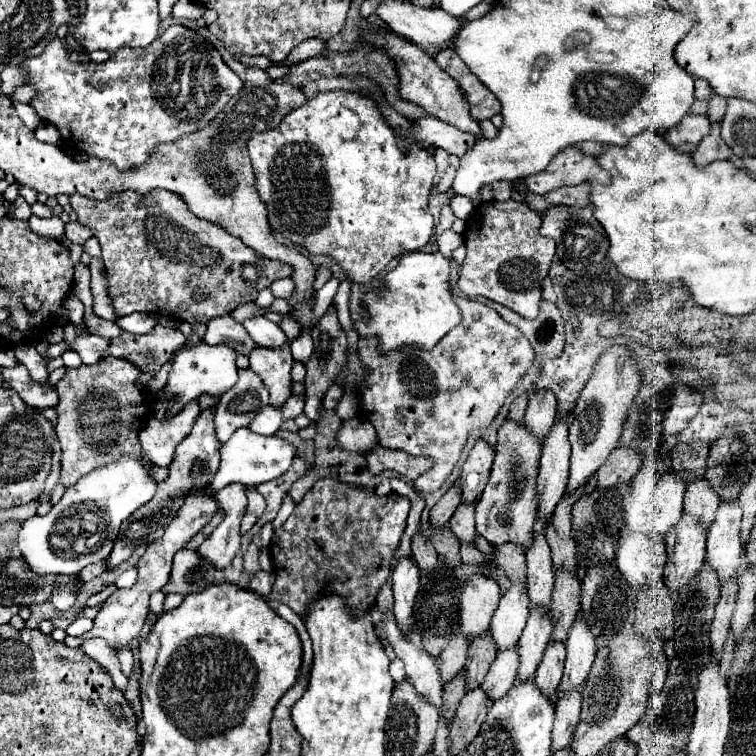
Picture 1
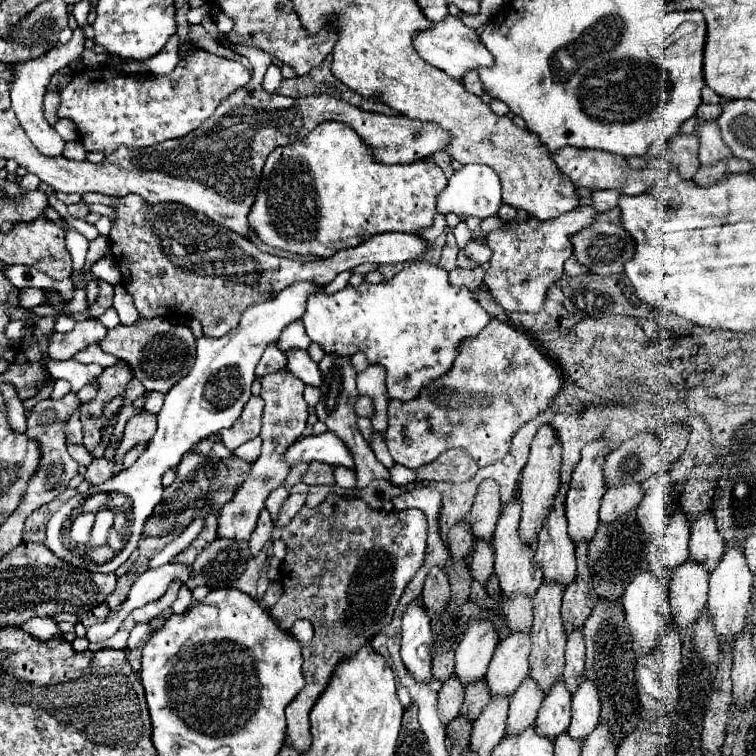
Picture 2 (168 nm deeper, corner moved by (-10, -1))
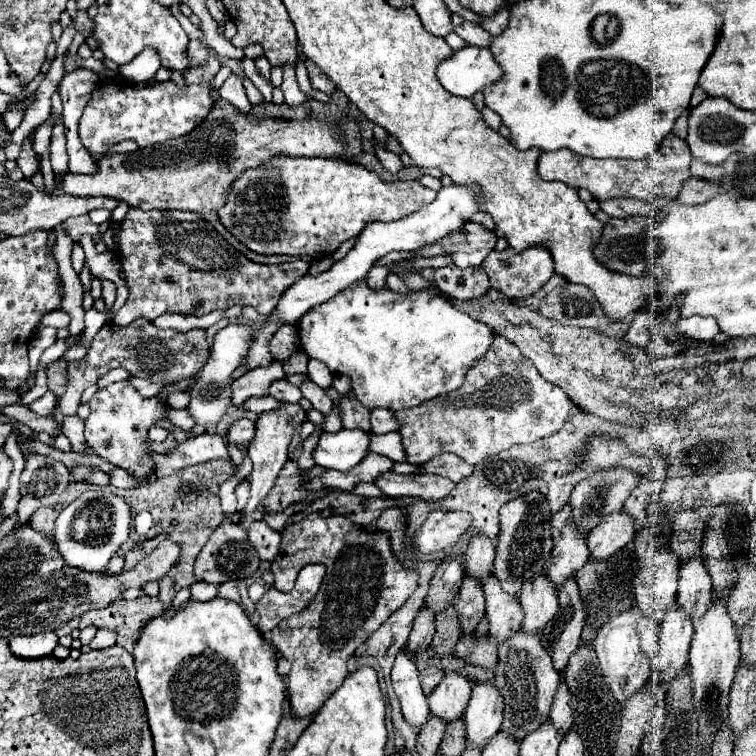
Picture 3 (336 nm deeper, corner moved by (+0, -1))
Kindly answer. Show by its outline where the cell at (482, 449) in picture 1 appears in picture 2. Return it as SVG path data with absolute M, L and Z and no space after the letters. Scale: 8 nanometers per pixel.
M490 479L482 481L478 487L478 495L474 499L474 507L468 517L476 541L492 543L500 509L502 509L502 505L500 505L500 497L498 497L498 485Z

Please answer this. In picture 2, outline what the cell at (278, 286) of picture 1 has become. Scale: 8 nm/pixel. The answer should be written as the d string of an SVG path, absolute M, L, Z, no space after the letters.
M416 261L416 263L408 263L394 279L386 281L386 283L380 283L380 285L374 285L374 283L362 283L358 287L346 287L338 293L332 293L332 295L312 295L308 299L308 305L306 305L306 313L302 317L304 321L304 327L306 327L306 333L308 337L318 343L324 353L330 353L330 355L340 355L340 357L352 357L356 351L362 351L366 353L368 357L368 363L370 365L380 365L386 369L386 399L398 399L398 401L410 401L410 399L416 399L418 393L422 391L422 387L430 385L432 379L438 379L442 375L446 375L446 371L450 371L454 359L458 357L458 351L460 351L460 345L464 339L468 337L476 337L488 323L490 323L490 315L480 307L480 303L472 297L472 293L466 289L466 287L452 287L450 281L448 281L448 273L444 269L440 269L438 265L430 265L426 261Z

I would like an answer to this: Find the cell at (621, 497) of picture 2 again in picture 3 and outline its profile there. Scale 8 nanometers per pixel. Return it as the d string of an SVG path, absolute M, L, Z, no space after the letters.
M624 509L606 515L588 535L590 557L608 559L608 555L614 555L618 549L622 549L634 537L634 533L634 519L624 513Z

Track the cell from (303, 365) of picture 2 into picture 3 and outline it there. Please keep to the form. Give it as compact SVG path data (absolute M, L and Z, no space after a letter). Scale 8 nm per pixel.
M310 377L304 379L304 383L300 385L300 391L302 391L302 395L304 395L320 413L332 409L332 399L330 399L330 397L326 395L326 391L324 391L320 385L316 385Z

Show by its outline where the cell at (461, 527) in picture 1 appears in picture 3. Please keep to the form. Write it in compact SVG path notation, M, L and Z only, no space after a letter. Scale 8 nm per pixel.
M466 575L454 601L454 607L460 615L460 625L464 633L472 633L480 619L484 617L484 591L474 575Z

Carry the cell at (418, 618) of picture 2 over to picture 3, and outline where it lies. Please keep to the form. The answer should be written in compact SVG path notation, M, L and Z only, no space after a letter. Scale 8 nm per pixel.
M406 647L396 653L390 679L392 679L394 693L400 699L404 717L418 731L422 727L422 723L426 721L430 709L428 709L428 697L424 695L422 685L420 685L418 667Z

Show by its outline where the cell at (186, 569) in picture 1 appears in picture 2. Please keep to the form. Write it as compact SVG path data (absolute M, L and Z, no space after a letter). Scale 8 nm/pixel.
M218 537L192 563L192 575L186 587L188 589L196 589L198 585L212 585L214 589L228 587L244 573L248 559L250 559L248 541L232 541Z

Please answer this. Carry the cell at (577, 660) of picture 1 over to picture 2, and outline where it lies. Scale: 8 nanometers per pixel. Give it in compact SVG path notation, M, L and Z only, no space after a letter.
M582 677L580 687L572 699L572 723L568 729L568 735L574 737L574 741L584 743L590 731L598 725L598 715L600 715L600 701L596 687L590 679Z

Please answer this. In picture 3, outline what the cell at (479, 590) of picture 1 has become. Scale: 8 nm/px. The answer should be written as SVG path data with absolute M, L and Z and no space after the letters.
M446 673L440 685L428 697L430 713L442 717L446 723L464 715L464 707L470 699L472 681L462 673Z

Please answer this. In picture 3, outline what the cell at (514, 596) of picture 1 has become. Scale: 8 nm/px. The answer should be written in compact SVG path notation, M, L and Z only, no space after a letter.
M476 681L464 713L466 741L478 747L500 729L504 717L504 697L494 681Z

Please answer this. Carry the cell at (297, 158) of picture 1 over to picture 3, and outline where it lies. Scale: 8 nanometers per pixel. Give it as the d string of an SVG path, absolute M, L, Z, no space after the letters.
M274 155L268 163L256 169L244 171L236 179L226 205L218 211L220 221L226 229L248 249L264 255L292 255L322 259L332 255L340 243L356 237L368 223L374 221L398 221L406 215L418 211L436 197L436 191L424 187L420 181L382 181L378 173L362 165L344 159L324 159L324 157L292 157Z

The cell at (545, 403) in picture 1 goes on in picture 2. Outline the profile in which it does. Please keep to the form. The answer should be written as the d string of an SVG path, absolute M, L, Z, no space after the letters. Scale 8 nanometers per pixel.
M542 427L532 441L530 457L528 457L528 463L524 467L524 473L520 479L520 493L518 493L520 505L522 505L520 539L526 547L536 545L538 531L542 529L542 523L546 523L546 519L550 515L550 507L554 503L554 495L560 489L560 451L562 451L562 447L558 443L556 431L550 427Z

